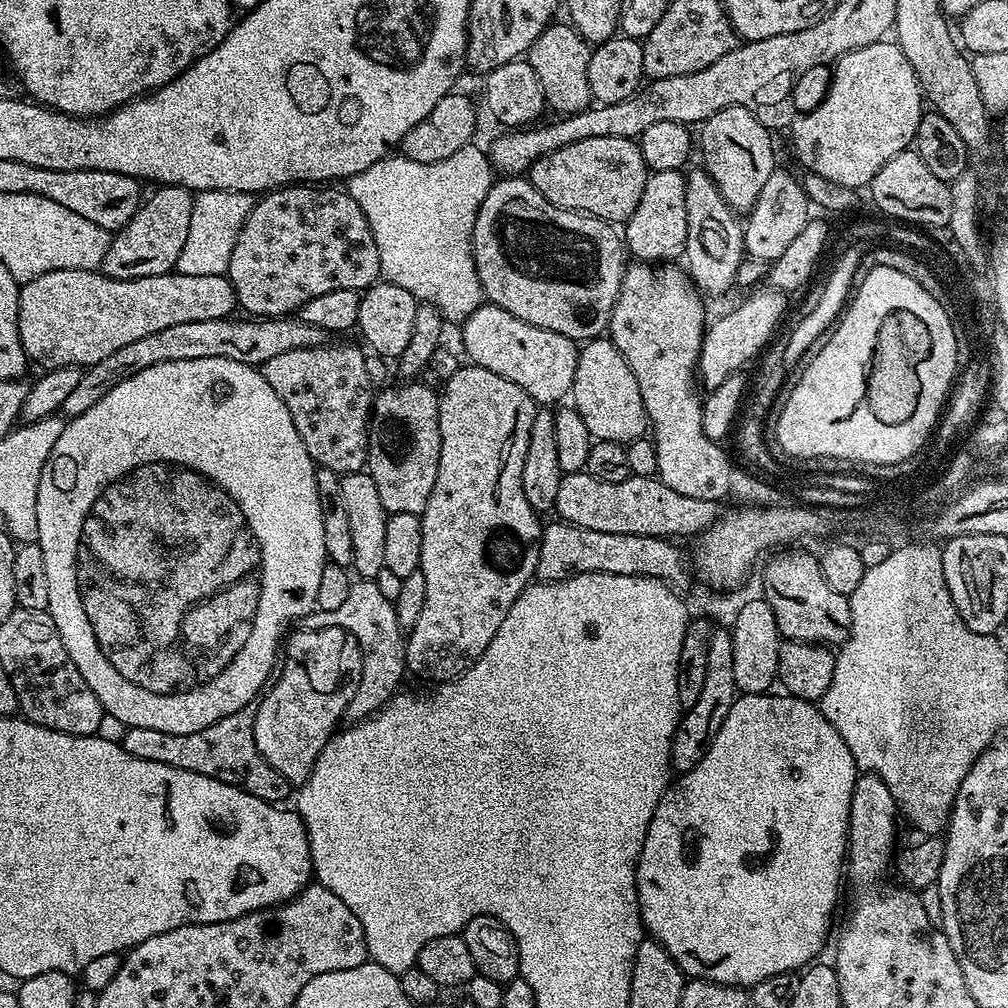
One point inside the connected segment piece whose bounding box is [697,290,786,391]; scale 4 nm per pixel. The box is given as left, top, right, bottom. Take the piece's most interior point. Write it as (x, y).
(734, 339)

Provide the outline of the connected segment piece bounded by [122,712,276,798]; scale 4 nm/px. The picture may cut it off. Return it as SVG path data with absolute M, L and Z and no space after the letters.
M236 712L206 726L206 730L194 730L194 734L166 734L166 730L134 726L125 731L122 743L126 754L134 754L134 758L146 758L146 762L162 762L194 774L206 774L206 778L244 788L254 794L254 798L276 796L276 776L268 776L270 766L262 754L244 748L244 732L236 732Z

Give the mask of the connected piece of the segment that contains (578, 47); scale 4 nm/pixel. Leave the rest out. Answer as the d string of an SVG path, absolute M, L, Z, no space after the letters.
M553 22L538 34L538 38L528 47L526 61L533 67L541 84L545 105L553 108L556 114L580 112L593 103L590 90L588 67L592 57L592 48L572 27L571 23Z

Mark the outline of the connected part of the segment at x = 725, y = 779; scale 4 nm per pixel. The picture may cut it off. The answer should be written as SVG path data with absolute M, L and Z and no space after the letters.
M787 694L772 695L737 695L736 701L730 706L730 714L726 714L726 722L722 722L706 754L702 754L702 762L698 762L694 770L677 775L669 783L664 797L654 810L654 818L650 818L648 833L636 863L636 889L645 933L651 939L660 941L685 977L709 980L715 984L734 984L745 990L762 982L762 978L796 972L811 965L819 957L816 955L823 950L828 931L832 928L832 911L840 896L840 876L842 880L846 868L850 798L854 794L858 775L850 746L846 746L842 734L830 726L824 713L813 701L800 700L797 696Z

